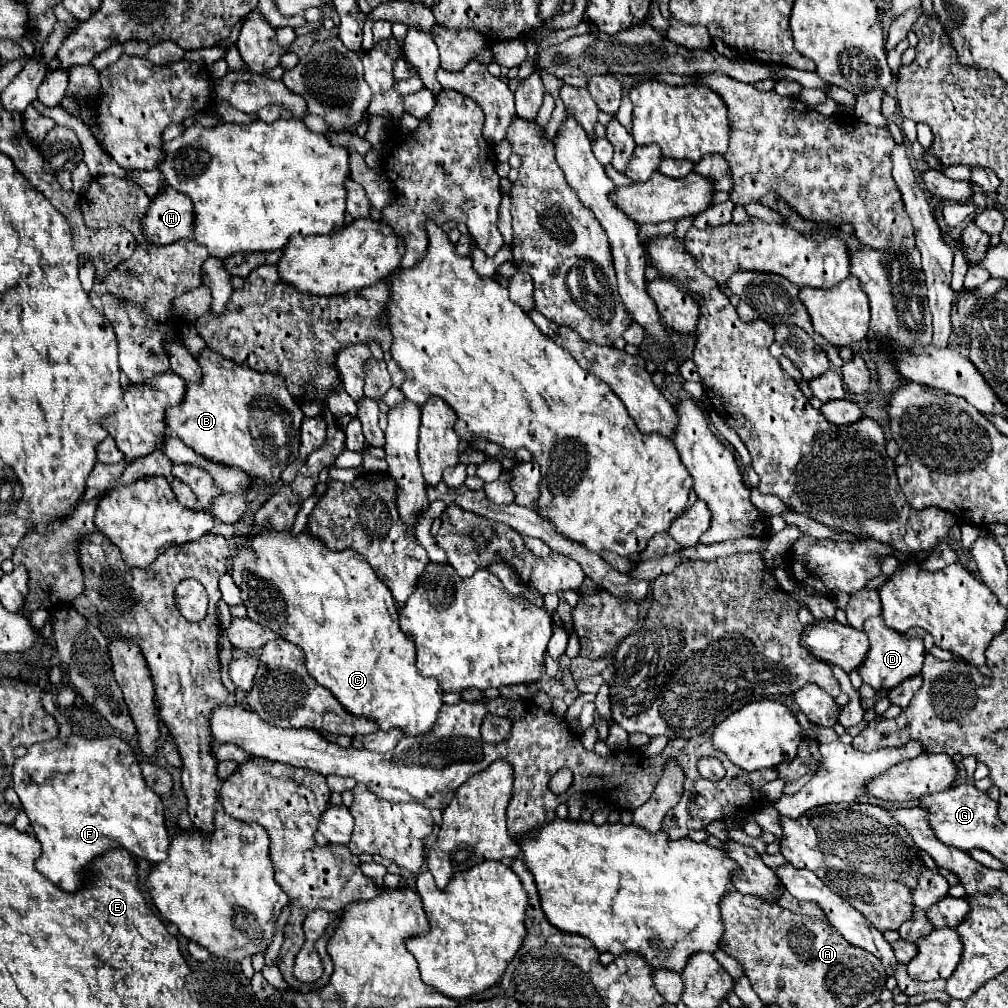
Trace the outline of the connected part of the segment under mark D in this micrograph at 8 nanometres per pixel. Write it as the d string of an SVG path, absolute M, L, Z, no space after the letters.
M881 617L867 619L865 625L863 625L863 631L867 633L869 643L871 643L867 659L863 661L863 665L859 669L859 675L863 677L863 683L871 685L875 691L877 689L893 689L901 681L919 675L923 659L925 659L925 649L923 649L921 639L905 639L895 629L889 629Z

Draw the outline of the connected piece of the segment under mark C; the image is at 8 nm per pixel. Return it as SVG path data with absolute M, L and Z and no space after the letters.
M263 531L259 533L253 541L245 543L243 539L237 541L237 553L233 555L233 563L231 563L231 577L235 581L235 585L241 589L241 599L243 599L243 605L247 607L247 617L253 619L255 623L263 625L263 627L269 627L273 629L275 633L279 633L285 641L289 643L295 643L303 655L305 655L305 665L311 673L311 677L323 685L325 689L329 689L335 699L355 717L367 717L371 721L375 721L379 725L381 731L389 731L393 727L397 727L403 735L411 735L411 737L417 737L417 735L425 735L431 731L431 727L435 725L437 721L437 713L443 705L443 689L439 687L439 683L435 679L425 679L419 675L417 667L415 667L415 645L413 641L399 629L399 613L397 613L397 605L391 597L391 591L387 589L387 585L383 585L383 581L375 575L373 567L363 559L359 557L353 549L345 549L345 551L329 551L327 547L323 547L323 543L319 539L315 539L313 535L309 535L307 531L303 531L301 537L291 537L291 533L273 533L273 531Z

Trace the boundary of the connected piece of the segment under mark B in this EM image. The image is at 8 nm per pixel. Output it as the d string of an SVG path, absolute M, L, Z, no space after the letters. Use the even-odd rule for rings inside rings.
M207 349L203 351L199 365L203 369L201 383L187 383L185 401L179 407L167 409L167 427L171 435L179 437L187 447L191 447L201 457L243 469L251 477L251 485L275 485L281 479L283 469L295 461L299 447L299 427L303 413L295 399L289 395L283 377L275 373L259 373L245 365L235 365L223 359L219 353ZM261 399L271 399L291 415L291 425L295 431L289 431L285 447L273 447L273 441L255 441L249 427L249 409Z

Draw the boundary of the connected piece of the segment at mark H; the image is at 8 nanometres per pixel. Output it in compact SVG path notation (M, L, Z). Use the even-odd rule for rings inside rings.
M165 187L151 201L149 213L143 217L143 231L153 245L171 245L179 239L193 241L193 205L191 199L171 187Z

